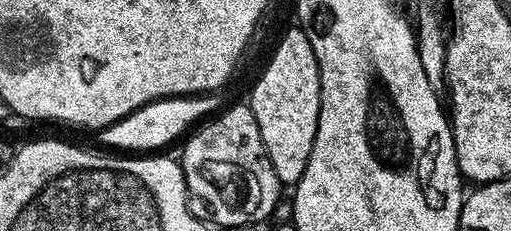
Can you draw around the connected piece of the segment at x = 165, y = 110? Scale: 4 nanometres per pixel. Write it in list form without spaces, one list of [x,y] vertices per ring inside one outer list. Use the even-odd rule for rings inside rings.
[[[203,93],[179,95],[172,99],[157,99],[154,103],[145,103],[139,111],[133,111],[131,115],[126,115],[120,121],[111,123],[109,127],[101,128],[100,135],[102,135],[103,143],[101,146],[106,149],[131,147],[134,150],[131,152],[134,153],[154,153],[159,149],[166,149],[162,147],[168,146],[173,139],[180,138],[181,140],[195,124],[205,120],[215,110],[213,107],[217,105],[218,97],[214,93]]]

